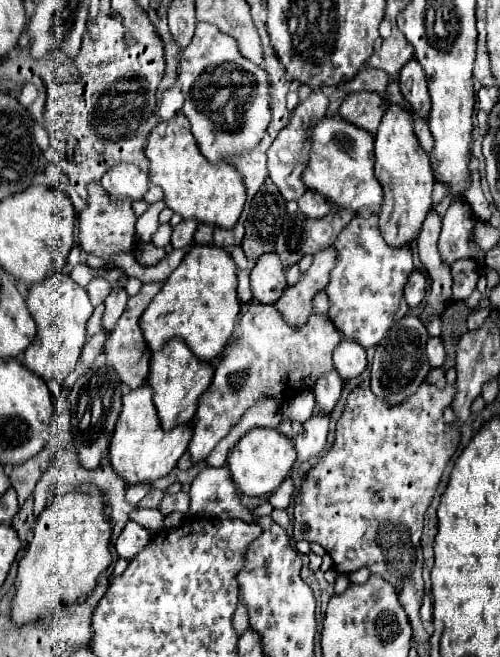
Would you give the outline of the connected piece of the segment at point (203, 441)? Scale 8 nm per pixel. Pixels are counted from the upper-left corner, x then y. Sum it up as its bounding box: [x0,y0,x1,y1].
[188,302,340,464]

